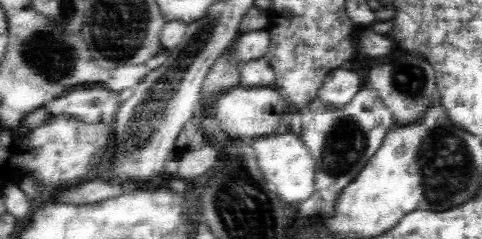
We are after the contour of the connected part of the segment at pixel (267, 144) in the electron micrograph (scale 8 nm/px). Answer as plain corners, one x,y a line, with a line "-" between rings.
288,129
274,135
253,139
254,155
264,179
275,186
284,203
298,205
312,196
314,189
314,160
301,139

